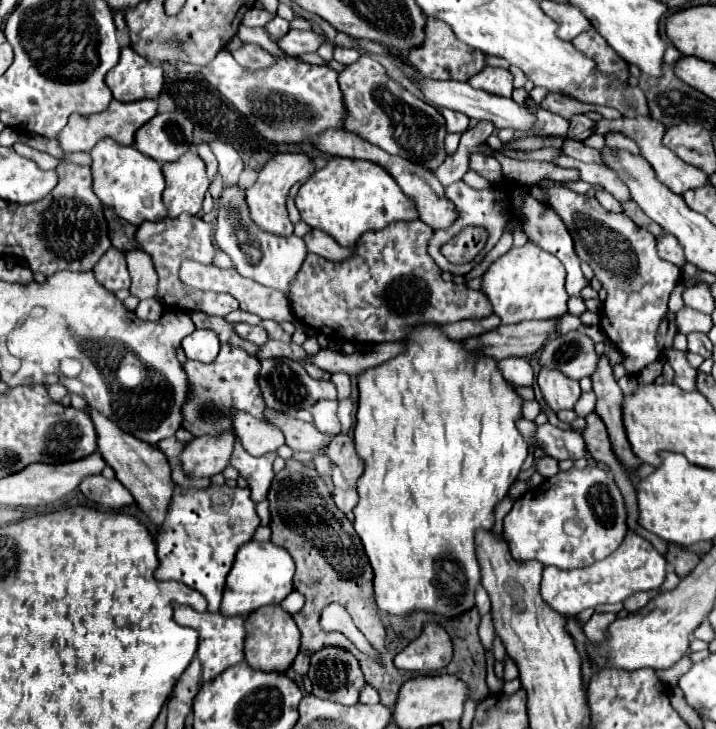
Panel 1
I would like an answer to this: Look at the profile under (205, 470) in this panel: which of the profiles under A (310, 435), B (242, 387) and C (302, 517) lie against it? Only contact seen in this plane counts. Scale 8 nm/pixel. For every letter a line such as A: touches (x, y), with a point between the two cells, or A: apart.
A: apart
B: touches (215, 435)
C: apart

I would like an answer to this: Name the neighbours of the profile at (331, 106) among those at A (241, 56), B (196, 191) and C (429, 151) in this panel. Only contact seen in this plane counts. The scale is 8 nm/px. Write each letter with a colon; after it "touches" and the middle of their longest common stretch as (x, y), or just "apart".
A: touches (261, 68)
B: apart
C: touches (342, 98)

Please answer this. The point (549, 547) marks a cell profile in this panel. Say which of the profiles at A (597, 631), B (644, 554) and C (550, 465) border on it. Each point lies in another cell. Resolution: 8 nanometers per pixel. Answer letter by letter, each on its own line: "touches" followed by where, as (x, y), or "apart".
A: apart
B: touches (592, 563)
C: touches (553, 474)

